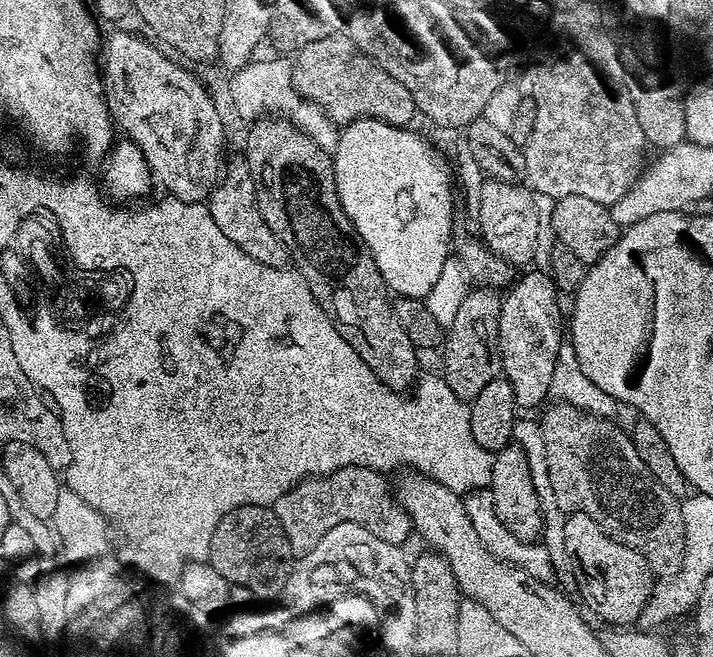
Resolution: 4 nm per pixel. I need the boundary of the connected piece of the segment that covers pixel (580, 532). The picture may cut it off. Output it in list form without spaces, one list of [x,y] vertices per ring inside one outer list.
[[[573,512],[564,524],[564,552],[572,563],[572,576],[580,596],[592,607],[592,612],[608,626],[635,625],[642,606],[652,593],[652,567],[630,546],[618,542],[602,531],[598,522],[581,512]]]

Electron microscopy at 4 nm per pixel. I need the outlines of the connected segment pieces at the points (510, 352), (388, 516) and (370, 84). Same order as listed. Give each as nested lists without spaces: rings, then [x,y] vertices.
[[[547,271],[528,272],[519,280],[520,277],[503,293],[500,302],[500,366],[502,376],[513,387],[515,407],[539,409],[549,399],[552,390],[558,350],[566,340],[566,324],[560,321],[561,297]]]
[[[339,468],[326,476],[301,480],[295,484],[274,505],[290,550],[294,554],[308,552],[339,524],[357,524],[370,530],[374,538],[382,538],[382,542],[407,545],[408,535],[414,532],[412,519],[384,480],[387,479],[372,468]]]
[[[347,35],[318,38],[301,52],[295,53],[292,65],[292,85],[302,98],[314,102],[337,126],[347,126],[356,120],[377,120],[395,128],[407,128],[418,116],[418,109],[410,90],[390,78],[364,53],[353,46]]]

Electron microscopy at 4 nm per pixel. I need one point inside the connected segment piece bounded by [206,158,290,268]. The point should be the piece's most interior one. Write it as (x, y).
(232, 203)

